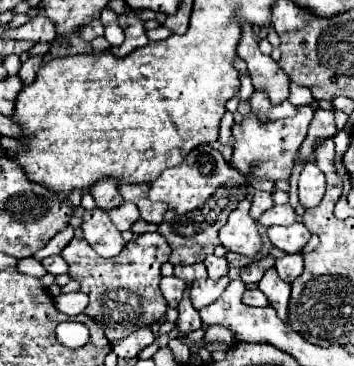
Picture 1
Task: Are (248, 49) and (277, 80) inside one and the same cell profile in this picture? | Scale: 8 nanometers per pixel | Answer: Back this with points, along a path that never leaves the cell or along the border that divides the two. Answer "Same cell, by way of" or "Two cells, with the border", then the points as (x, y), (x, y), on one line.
Same cell, by way of (262, 67)

